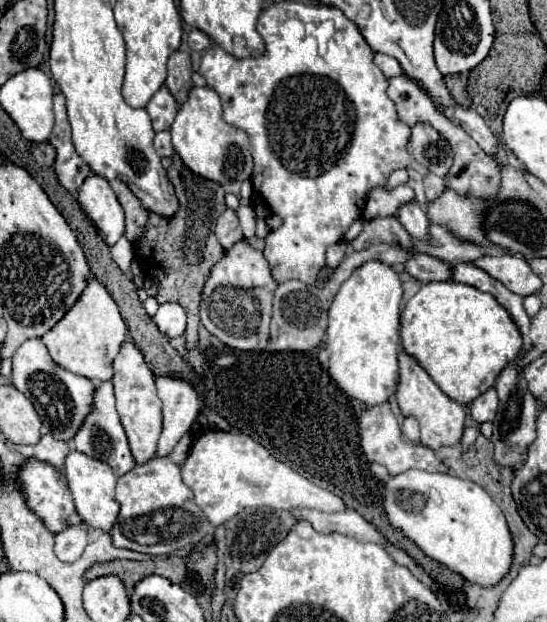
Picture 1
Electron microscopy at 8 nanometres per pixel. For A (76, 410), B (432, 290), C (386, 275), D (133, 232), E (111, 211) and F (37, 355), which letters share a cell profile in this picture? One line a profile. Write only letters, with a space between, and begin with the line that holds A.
A F
B
C
D
E

